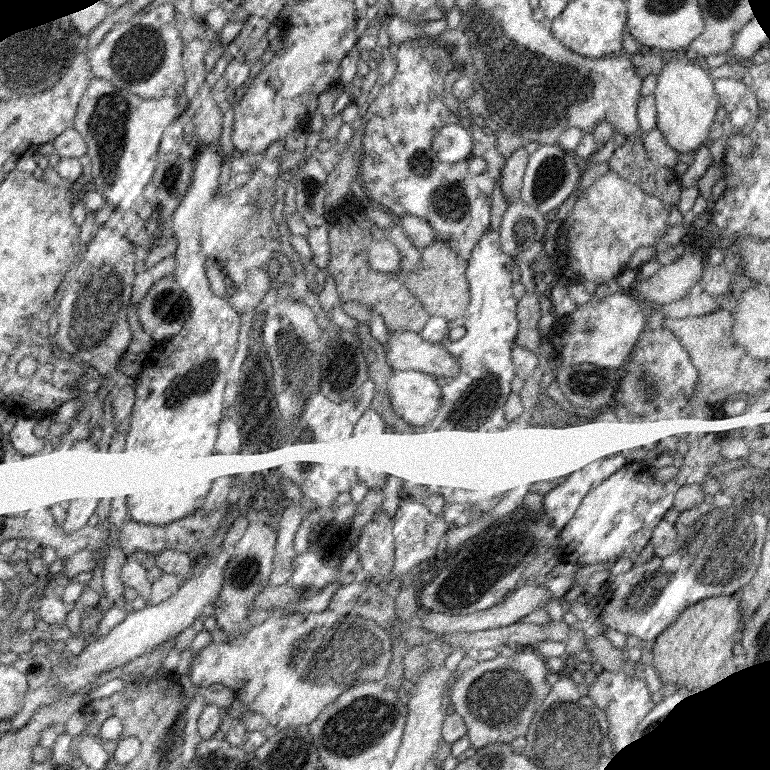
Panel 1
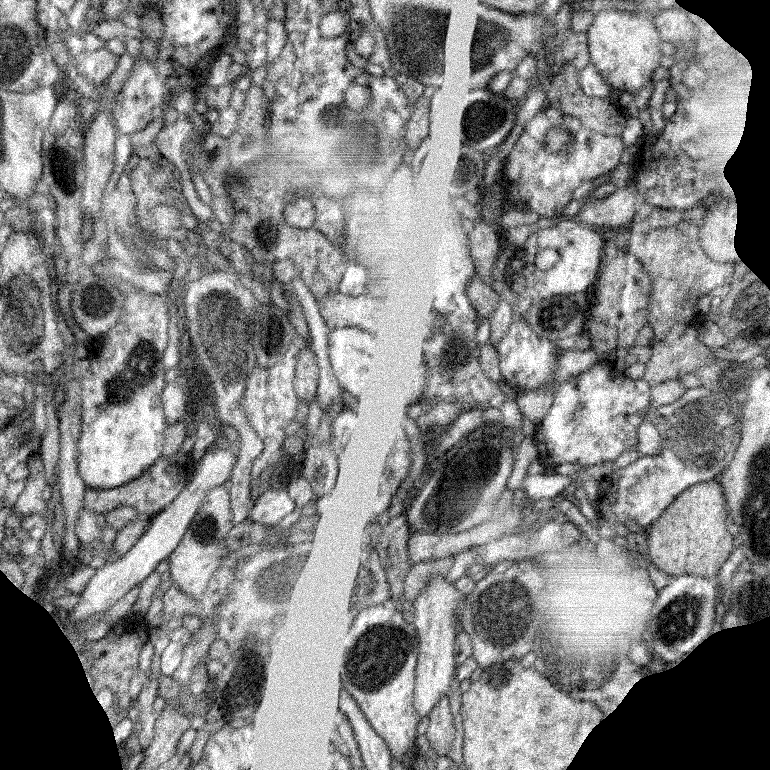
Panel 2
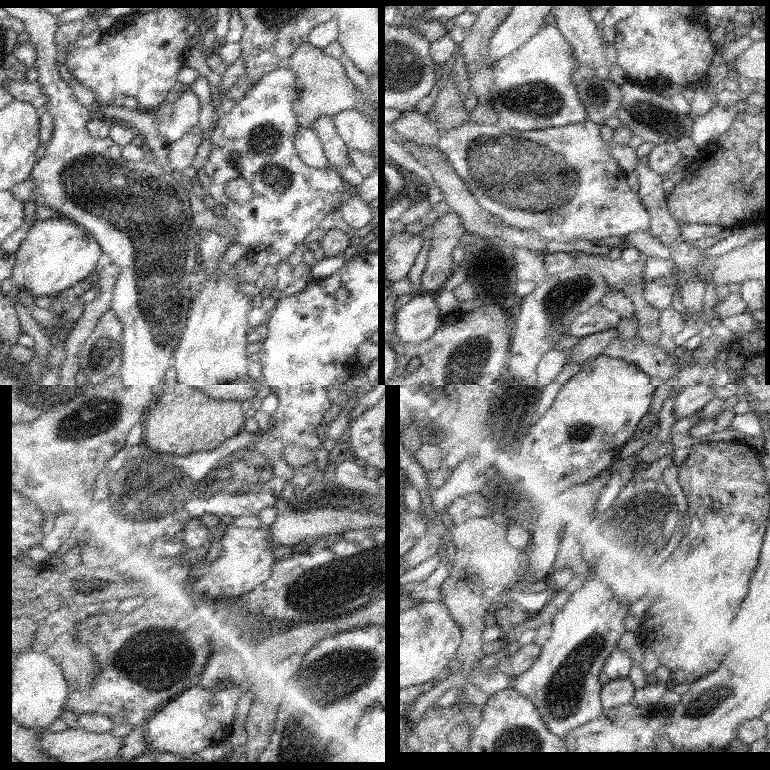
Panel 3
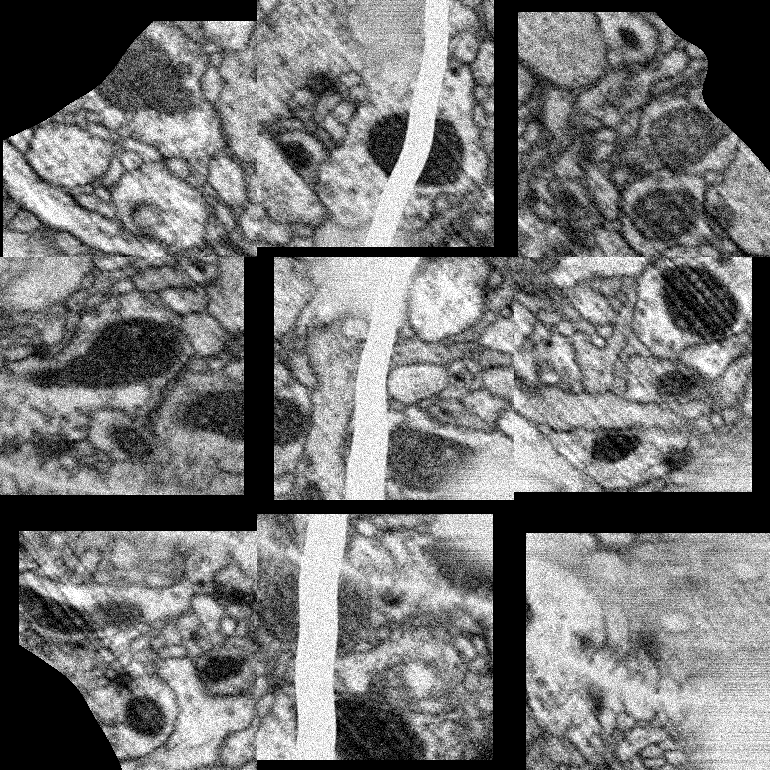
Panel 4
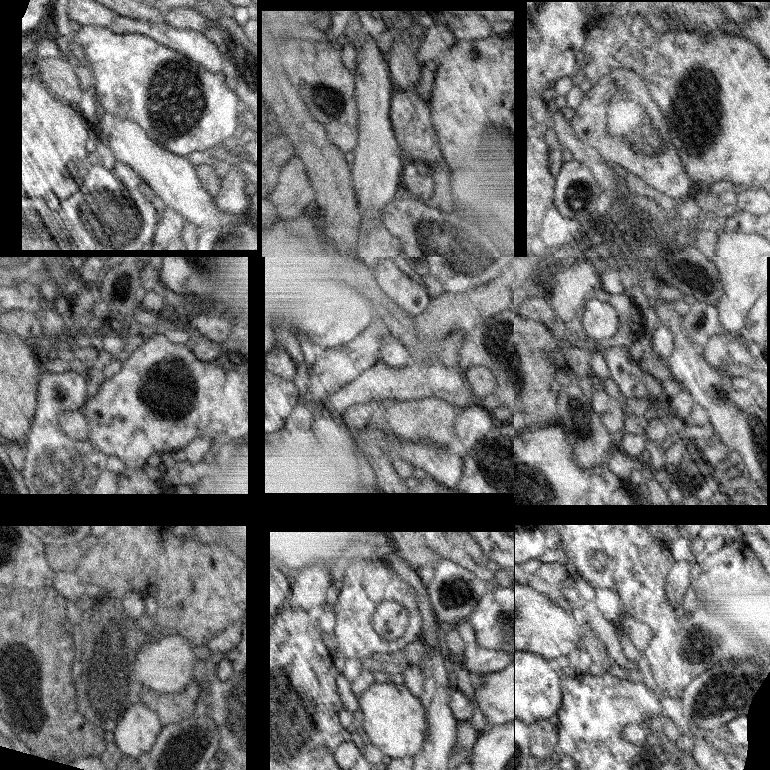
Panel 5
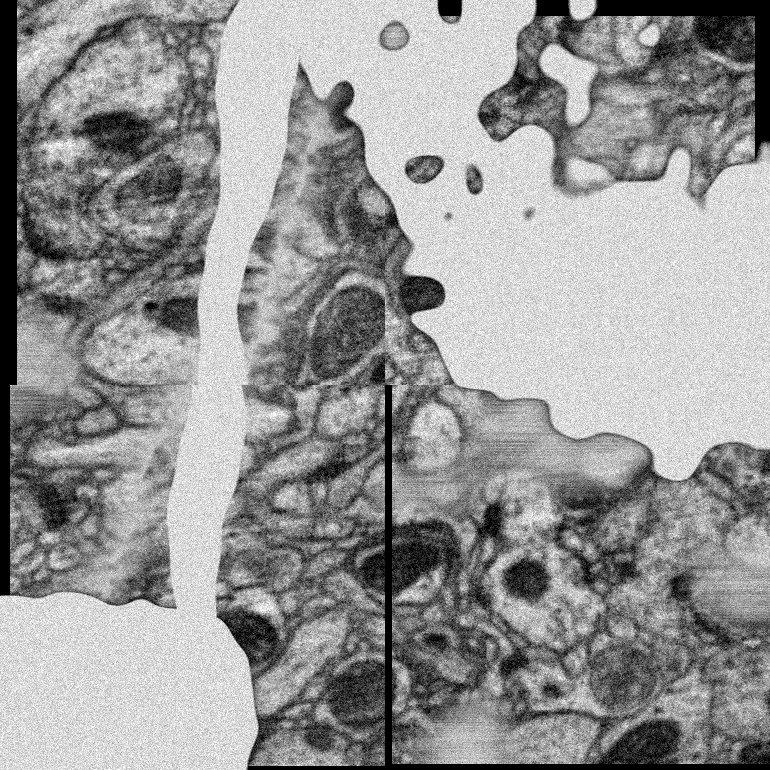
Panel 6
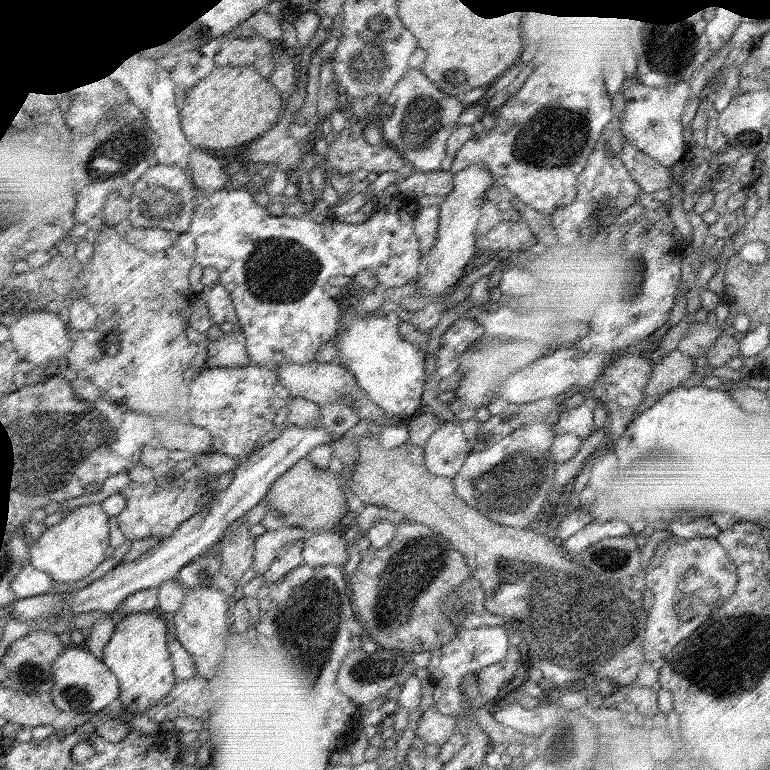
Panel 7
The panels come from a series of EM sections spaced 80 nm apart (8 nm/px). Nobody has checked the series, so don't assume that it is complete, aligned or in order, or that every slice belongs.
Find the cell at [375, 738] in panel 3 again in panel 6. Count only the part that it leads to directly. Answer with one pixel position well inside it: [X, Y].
[434, 438]

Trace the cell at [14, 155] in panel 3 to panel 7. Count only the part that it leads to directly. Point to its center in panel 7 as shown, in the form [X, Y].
[72, 549]

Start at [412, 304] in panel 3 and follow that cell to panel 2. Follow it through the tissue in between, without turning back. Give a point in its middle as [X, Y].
[304, 383]

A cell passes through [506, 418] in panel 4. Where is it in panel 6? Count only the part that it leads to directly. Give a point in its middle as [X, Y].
[254, 418]

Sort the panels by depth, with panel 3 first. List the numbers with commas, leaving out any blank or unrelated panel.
3, 1, 2, 6, 5, 4, 7

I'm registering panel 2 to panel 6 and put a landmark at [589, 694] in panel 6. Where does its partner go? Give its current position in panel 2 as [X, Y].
[686, 467]

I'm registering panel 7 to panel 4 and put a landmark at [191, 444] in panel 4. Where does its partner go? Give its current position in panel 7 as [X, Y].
[418, 620]

